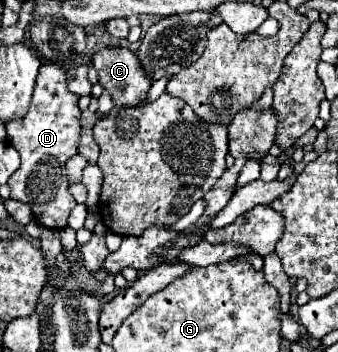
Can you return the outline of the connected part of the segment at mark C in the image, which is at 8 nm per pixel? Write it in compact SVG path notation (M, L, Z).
M107 47L107 49L93 53L91 63L99 73L101 87L111 93L111 97L117 105L131 105L133 107L133 105L139 105L145 101L149 87L153 85L153 79L151 77L147 79L145 71L141 67L141 61L137 59L137 55L133 51L123 49L123 47Z

